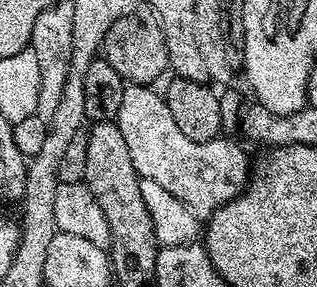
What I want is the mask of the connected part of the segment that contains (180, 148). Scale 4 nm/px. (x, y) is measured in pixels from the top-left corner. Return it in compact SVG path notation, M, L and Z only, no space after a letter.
M126 83L123 90L123 100L120 103L119 112L115 122L119 130L123 130L123 139L127 142L127 150L131 154L131 162L135 162L135 170L142 180L159 182L167 194L173 194L179 198L179 202L193 211L198 218L208 218L213 211L222 208L229 200L241 195L245 185L249 183L251 175L251 160L249 156L233 140L218 138L207 142L191 142L179 126L175 126L175 118L171 118L171 110L167 110L167 102L160 91L144 84Z

